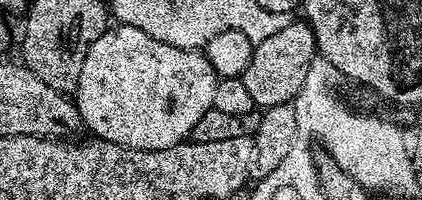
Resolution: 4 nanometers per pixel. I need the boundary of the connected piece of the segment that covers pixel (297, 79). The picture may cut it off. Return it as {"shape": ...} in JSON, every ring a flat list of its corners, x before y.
{"shape":[[307,21,288,23,277,26,270,37,255,44,253,56,243,73,243,81,250,97,254,97,257,108,263,109,292,103,302,85,305,84,306,73,309,72,310,61,316,54,316,38]]}

